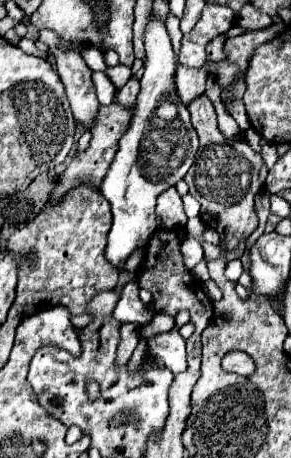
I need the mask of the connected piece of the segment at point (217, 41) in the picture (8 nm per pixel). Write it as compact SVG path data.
M222 34L222 36L214 38L214 40L206 46L206 52L208 52L208 58L210 58L210 60L220 62L220 60L226 58L226 52L224 52L224 42L226 42L226 38L228 38L228 36Z

